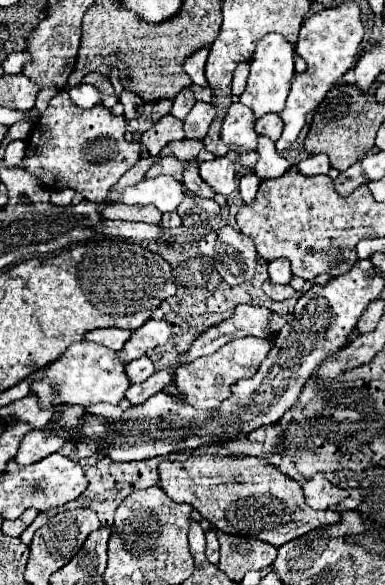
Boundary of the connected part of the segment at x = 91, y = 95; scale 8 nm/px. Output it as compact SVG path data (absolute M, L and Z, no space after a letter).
M80 84L69 90L70 99L83 109L88 109L96 104L102 104L111 109L119 102L116 96L107 96L89 84Z

